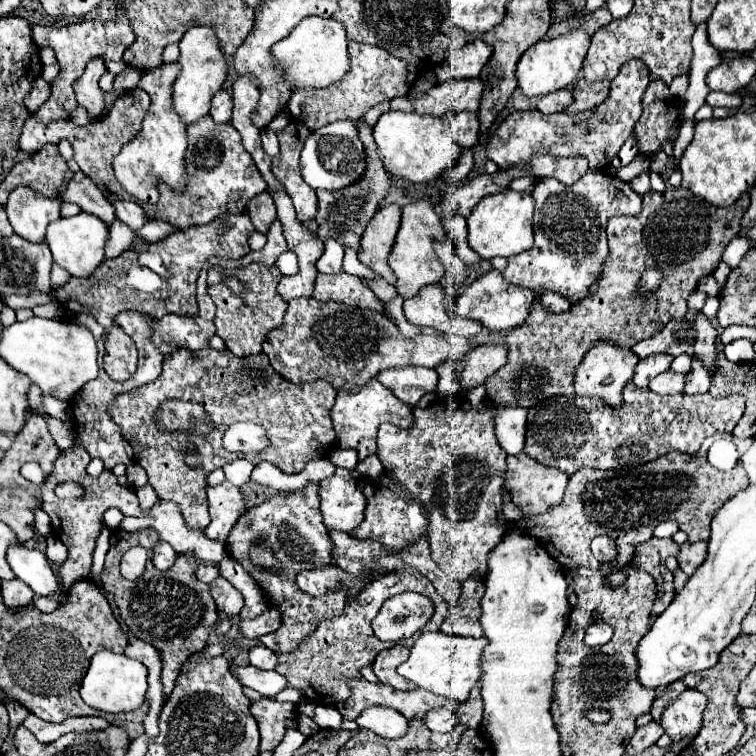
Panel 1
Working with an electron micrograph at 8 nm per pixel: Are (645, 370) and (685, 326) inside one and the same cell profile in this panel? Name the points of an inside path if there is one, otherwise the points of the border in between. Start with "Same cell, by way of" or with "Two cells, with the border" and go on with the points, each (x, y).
Two cells, with the border (639, 359), (648, 358), (650, 355), (655, 355), (656, 353), (665, 353), (668, 355), (673, 355), (675, 358)

